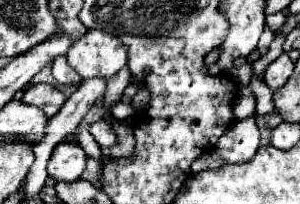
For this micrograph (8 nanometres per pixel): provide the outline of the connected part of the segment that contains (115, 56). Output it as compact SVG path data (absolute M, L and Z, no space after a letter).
M88 30L80 40L76 40L68 50L70 66L86 80L86 78L108 78L114 76L128 60L128 48L120 38L100 32Z

